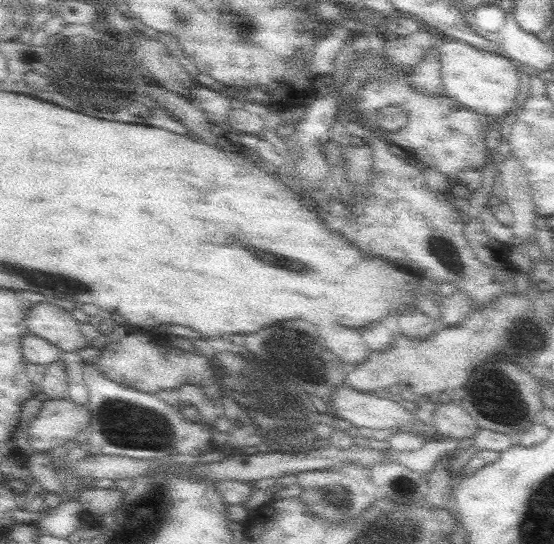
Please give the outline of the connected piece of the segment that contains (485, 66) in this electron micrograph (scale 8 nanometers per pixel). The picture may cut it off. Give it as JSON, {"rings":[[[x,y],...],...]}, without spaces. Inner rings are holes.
{"rings":[[[461,40],[444,42],[439,52],[445,95],[458,100],[467,108],[473,108],[475,112],[490,117],[501,116],[515,106],[517,95],[521,92],[520,72],[507,56],[489,50],[479,50]]]}

